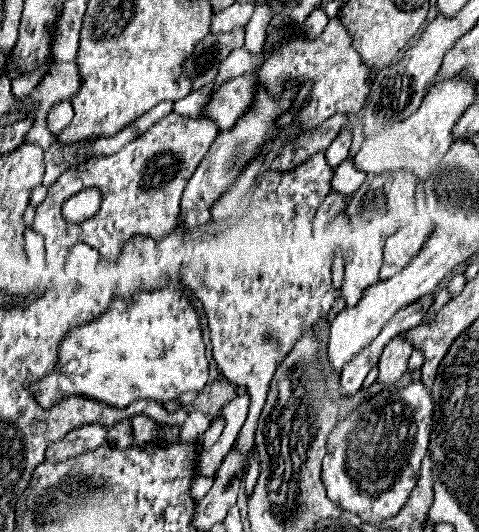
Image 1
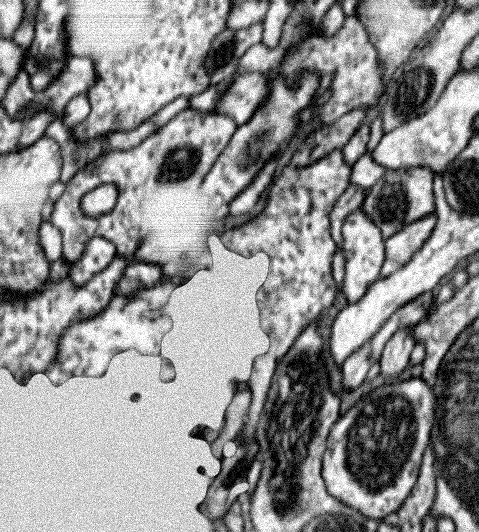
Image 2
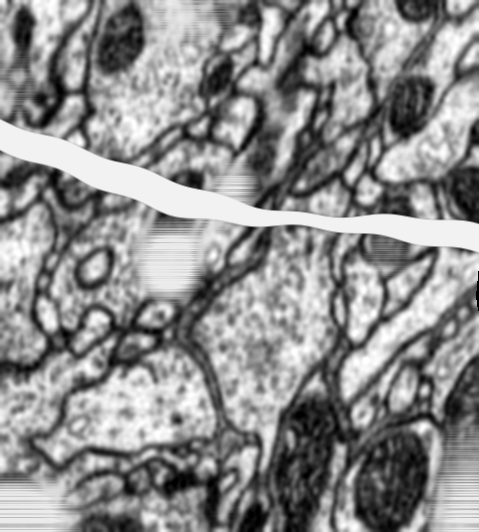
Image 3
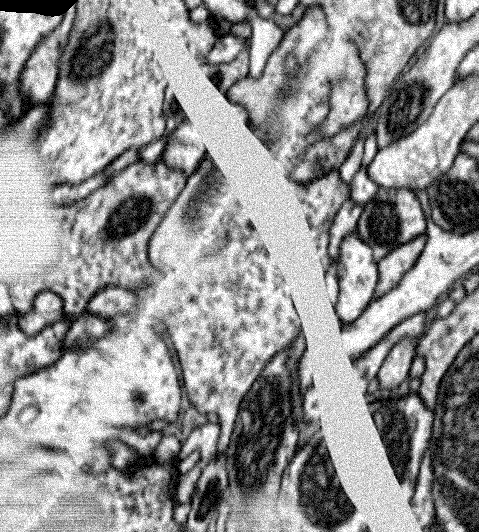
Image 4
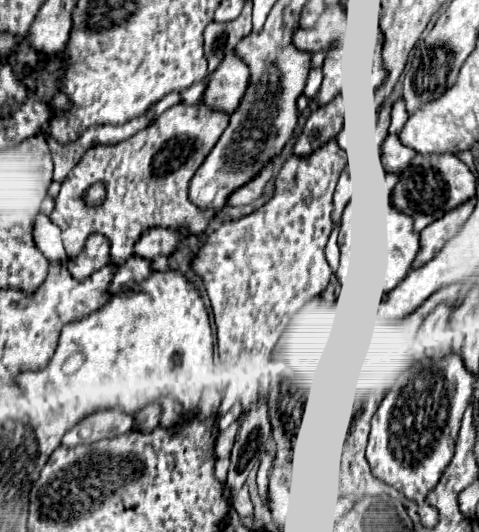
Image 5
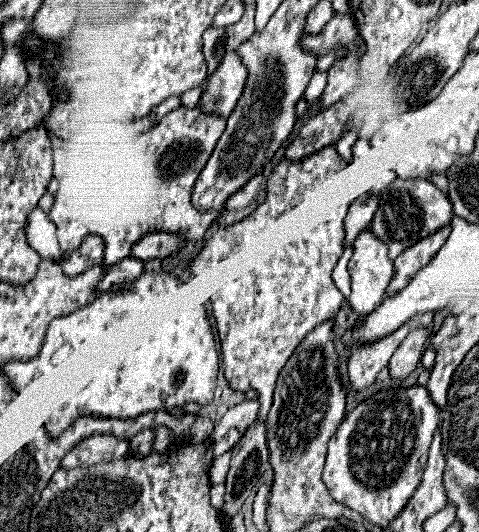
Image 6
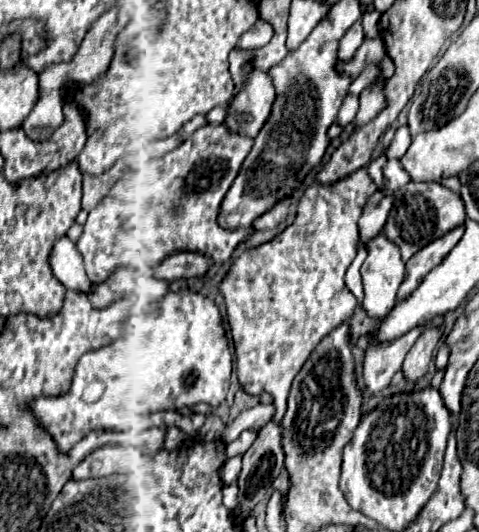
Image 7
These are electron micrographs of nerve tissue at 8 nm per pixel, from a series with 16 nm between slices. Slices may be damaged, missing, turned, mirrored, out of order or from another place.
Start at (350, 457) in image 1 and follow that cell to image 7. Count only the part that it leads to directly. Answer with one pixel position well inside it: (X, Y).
(392, 467)

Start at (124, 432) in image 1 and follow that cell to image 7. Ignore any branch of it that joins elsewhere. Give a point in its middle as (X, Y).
(151, 441)

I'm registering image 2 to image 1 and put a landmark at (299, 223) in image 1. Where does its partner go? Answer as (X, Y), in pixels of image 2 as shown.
(316, 216)

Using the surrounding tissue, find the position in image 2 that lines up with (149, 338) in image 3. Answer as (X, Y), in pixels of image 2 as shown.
(150, 272)

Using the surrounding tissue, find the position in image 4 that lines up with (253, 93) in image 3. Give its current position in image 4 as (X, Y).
(244, 103)

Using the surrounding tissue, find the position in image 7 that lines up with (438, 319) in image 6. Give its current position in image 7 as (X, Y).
(449, 319)

